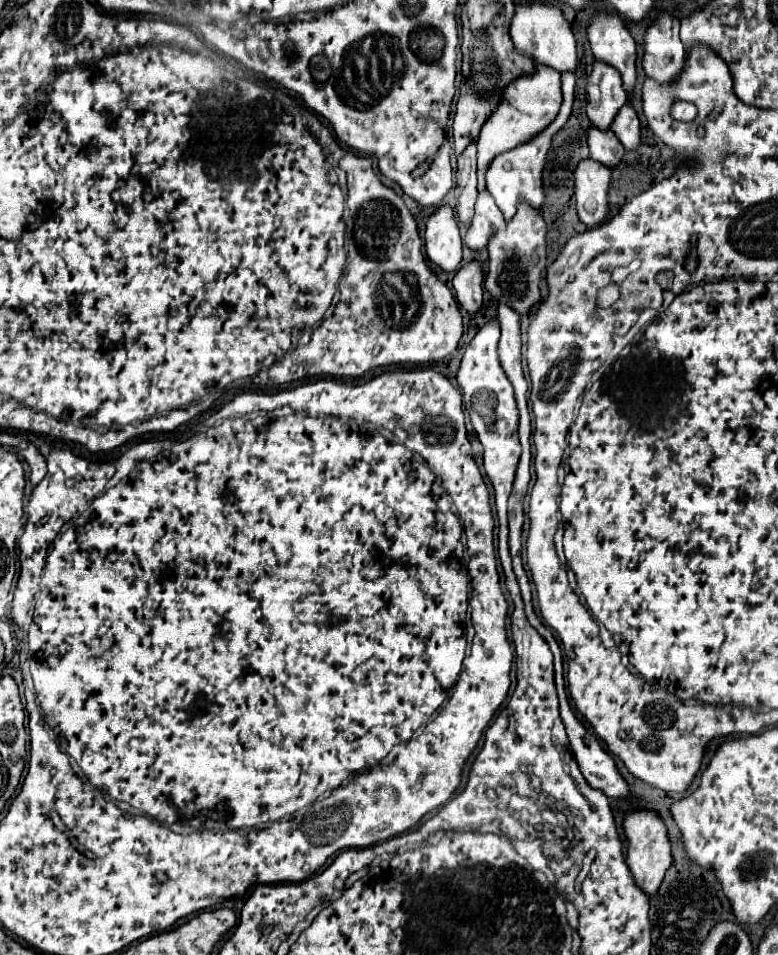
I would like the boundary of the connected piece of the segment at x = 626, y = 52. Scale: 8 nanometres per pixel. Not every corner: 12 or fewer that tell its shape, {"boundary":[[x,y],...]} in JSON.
{"boundary":[[618,16],[588,28],[596,60],[616,68],[626,94],[636,86],[636,44]]}

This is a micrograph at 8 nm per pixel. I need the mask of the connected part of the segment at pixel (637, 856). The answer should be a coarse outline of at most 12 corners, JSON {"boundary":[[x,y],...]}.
{"boundary":[[656,812],[626,814],[626,864],[654,896],[672,864]]}

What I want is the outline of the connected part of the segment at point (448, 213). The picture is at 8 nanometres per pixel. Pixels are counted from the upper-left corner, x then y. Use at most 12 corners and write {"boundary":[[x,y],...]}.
{"boundary":[[438,208],[426,222],[428,260],[444,272],[462,262],[454,212]]}

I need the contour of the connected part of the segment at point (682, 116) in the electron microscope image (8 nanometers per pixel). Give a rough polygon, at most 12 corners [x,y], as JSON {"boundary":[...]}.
{"boundary":[[674,102],[670,114],[680,122],[694,122],[698,108]]}

